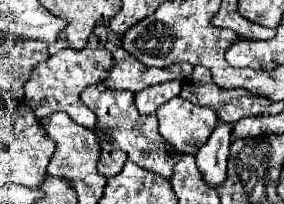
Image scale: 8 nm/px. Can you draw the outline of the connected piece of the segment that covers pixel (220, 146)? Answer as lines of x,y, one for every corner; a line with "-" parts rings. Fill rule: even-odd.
219,122
213,134
209,136
207,144
203,144
197,152
197,166
201,174
207,178
211,186
217,186
227,178
227,158
229,158
229,144
231,144
231,124

